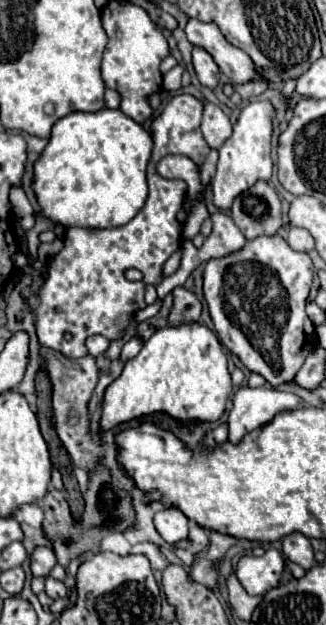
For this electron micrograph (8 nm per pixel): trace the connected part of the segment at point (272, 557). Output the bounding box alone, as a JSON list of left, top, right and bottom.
[235,548,283,596]

